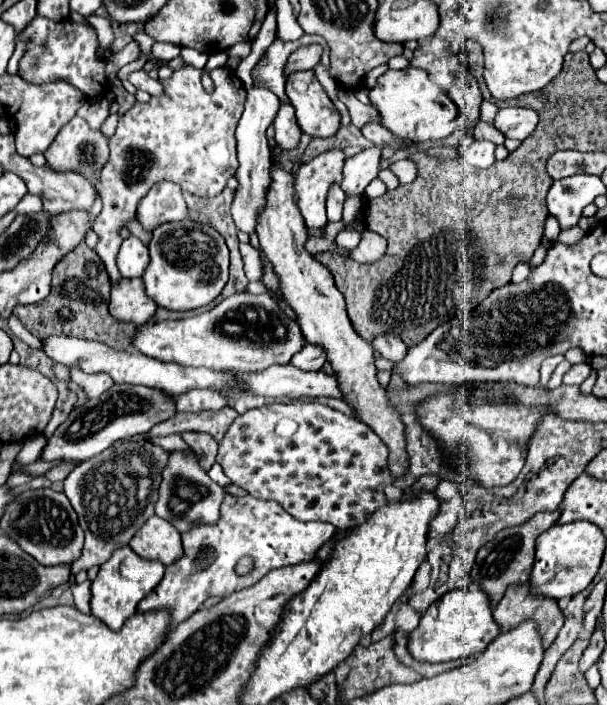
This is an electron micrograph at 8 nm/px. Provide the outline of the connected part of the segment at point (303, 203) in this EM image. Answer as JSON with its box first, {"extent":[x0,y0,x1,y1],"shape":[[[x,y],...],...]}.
{"extent":[296,150,346,228],"shape":[[[342,150],[322,152],[308,164],[302,164],[296,180],[298,208],[306,220],[308,228],[324,228],[326,226],[326,194],[330,184],[342,182],[342,168],[346,156]]]}

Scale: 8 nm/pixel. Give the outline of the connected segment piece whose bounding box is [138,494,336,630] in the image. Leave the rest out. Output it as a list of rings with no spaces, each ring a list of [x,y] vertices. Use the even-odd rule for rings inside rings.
[[[226,494],[218,524],[196,526],[190,532],[182,534],[184,556],[178,562],[166,566],[162,582],[138,604],[138,612],[144,614],[150,610],[166,610],[172,618],[168,630],[172,630],[182,620],[190,618],[210,596],[224,598],[232,592],[256,584],[262,576],[266,576],[266,572],[274,568],[314,560],[316,550],[326,540],[330,540],[334,532],[336,528],[326,522],[296,520],[274,500],[260,500],[254,496],[236,498],[232,494]],[[242,556],[252,556],[256,560],[254,570],[244,578],[234,572],[234,564]]]

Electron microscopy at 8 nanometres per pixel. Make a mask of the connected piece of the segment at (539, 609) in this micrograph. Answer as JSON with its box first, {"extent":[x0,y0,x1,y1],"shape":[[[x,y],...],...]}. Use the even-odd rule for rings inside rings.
{"extent":[494,582,564,648],"shape":[[[530,582],[510,584],[500,604],[494,608],[494,620],[500,624],[502,632],[518,626],[524,620],[536,620],[540,626],[544,648],[554,642],[558,630],[564,624],[564,616],[554,598],[532,594]]]}

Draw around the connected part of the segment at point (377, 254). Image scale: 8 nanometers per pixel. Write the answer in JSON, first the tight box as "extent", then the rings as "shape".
{"extent":[348,230,386,262],"shape":[[[364,230],[360,244],[354,250],[350,250],[348,256],[356,262],[376,262],[384,256],[384,252],[386,252],[386,240],[376,232]]]}

